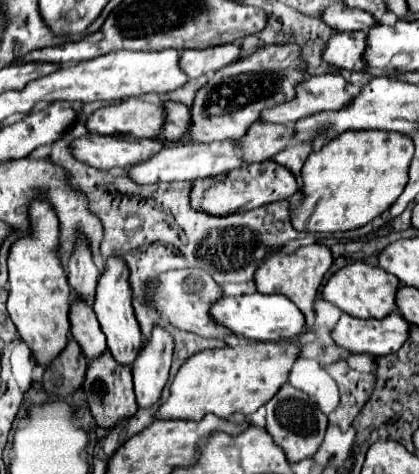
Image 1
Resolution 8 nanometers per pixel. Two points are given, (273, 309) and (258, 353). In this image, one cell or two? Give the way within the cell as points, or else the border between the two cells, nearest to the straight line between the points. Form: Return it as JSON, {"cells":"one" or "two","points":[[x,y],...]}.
{"cells":"two","points":[[259,342],[280,342],[298,339]]}

